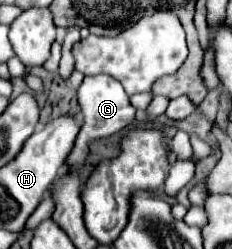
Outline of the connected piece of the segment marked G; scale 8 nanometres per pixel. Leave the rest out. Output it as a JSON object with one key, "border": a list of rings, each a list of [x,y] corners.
{"border":[[[98,74],[98,76],[86,76],[84,82],[78,88],[78,104],[82,108],[84,114],[84,126],[78,132],[76,144],[72,148],[72,152],[66,158],[66,166],[68,170],[80,170],[84,166],[84,160],[88,156],[88,146],[90,142],[98,140],[98,138],[108,138],[114,136],[126,128],[130,128],[134,124],[134,114],[136,110],[132,108],[128,94],[122,90],[122,84],[116,82],[114,78],[106,76],[106,74]]]}

